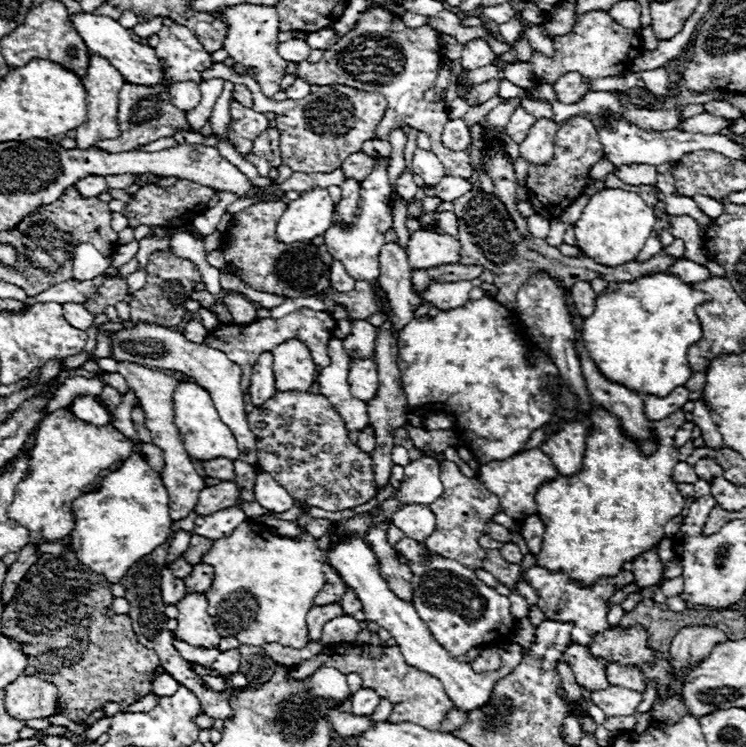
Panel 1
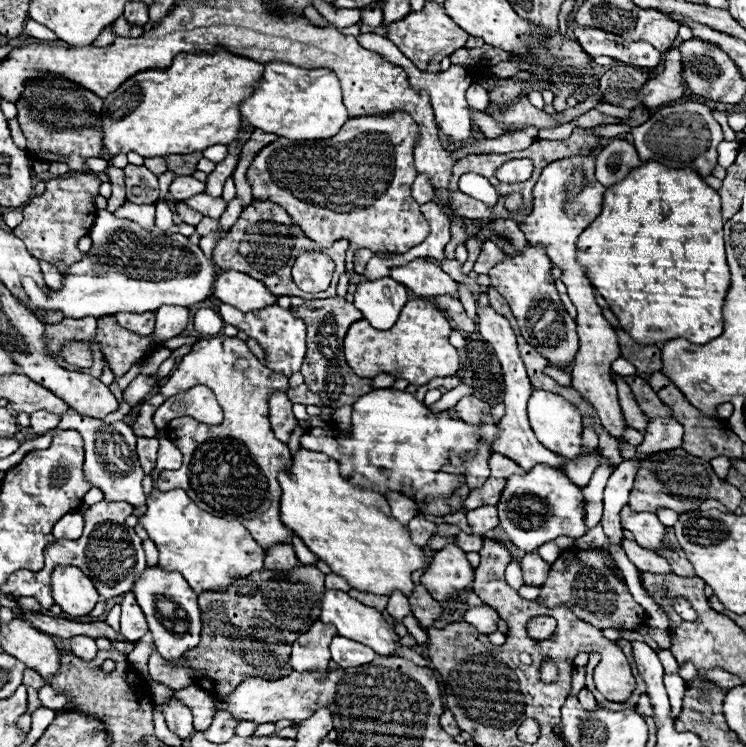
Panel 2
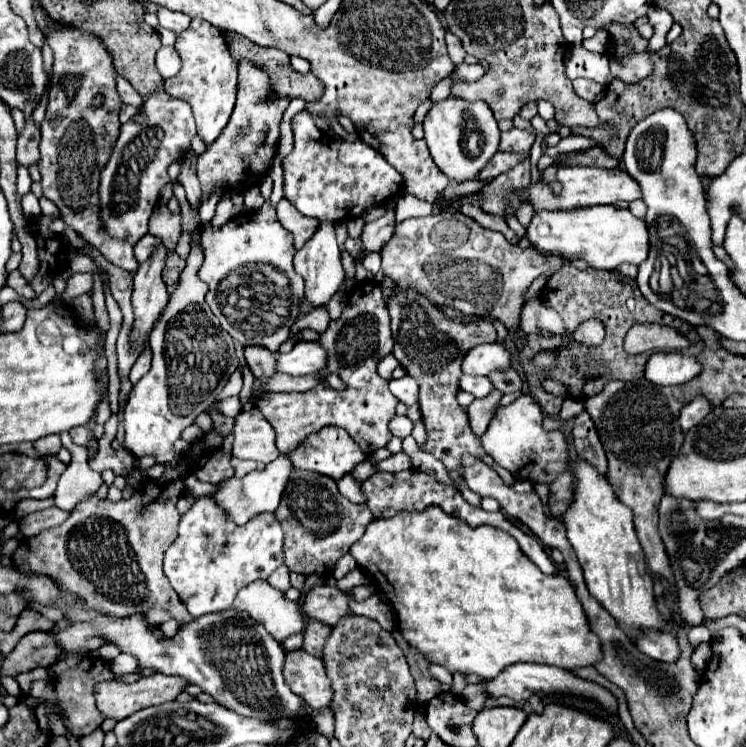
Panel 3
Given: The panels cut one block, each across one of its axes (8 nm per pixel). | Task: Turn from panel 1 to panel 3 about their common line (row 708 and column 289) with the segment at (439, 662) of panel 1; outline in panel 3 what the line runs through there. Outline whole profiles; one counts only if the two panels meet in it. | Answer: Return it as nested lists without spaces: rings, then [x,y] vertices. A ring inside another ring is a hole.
[[[278,456],[278,460],[270,462],[264,470],[254,470],[250,474],[246,474],[244,478],[228,478],[228,480],[222,480],[214,492],[214,502],[226,512],[228,520],[234,522],[234,524],[246,524],[248,520],[252,520],[254,516],[262,514],[262,512],[274,512],[280,504],[280,498],[282,498],[282,492],[286,488],[286,480],[292,472],[292,464],[288,460],[288,456]]]

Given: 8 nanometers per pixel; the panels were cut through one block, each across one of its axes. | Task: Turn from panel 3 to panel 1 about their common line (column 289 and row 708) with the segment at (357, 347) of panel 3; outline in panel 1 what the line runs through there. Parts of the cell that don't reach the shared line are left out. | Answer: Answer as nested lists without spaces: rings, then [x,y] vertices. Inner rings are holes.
[[[338,646],[326,648],[322,654],[300,662],[292,672],[290,678],[304,678],[310,676],[320,666],[334,666],[340,672],[356,672],[360,674],[366,688],[376,690],[380,698],[392,700],[392,722],[414,722],[428,730],[438,730],[444,716],[454,708],[452,700],[442,688],[442,682],[434,676],[420,672],[406,664],[398,646]]]

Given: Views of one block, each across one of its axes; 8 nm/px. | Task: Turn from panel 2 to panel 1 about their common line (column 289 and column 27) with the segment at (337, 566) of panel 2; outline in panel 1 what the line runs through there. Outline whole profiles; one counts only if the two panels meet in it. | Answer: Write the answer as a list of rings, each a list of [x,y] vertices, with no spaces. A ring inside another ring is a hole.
[[[60,408],[48,414],[36,432],[36,442],[30,456],[26,478],[18,484],[8,516],[24,524],[32,534],[44,536],[46,540],[62,540],[72,532],[74,514],[72,502],[98,488],[104,474],[112,472],[124,460],[130,458],[136,442],[126,438],[114,424],[94,426],[78,420],[68,408]]]

